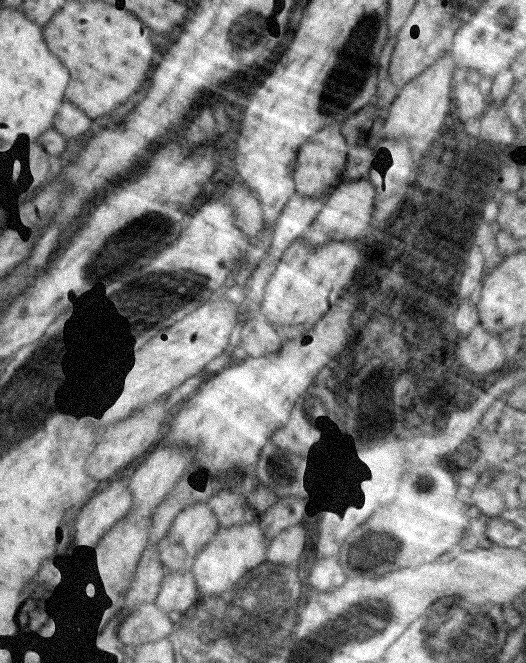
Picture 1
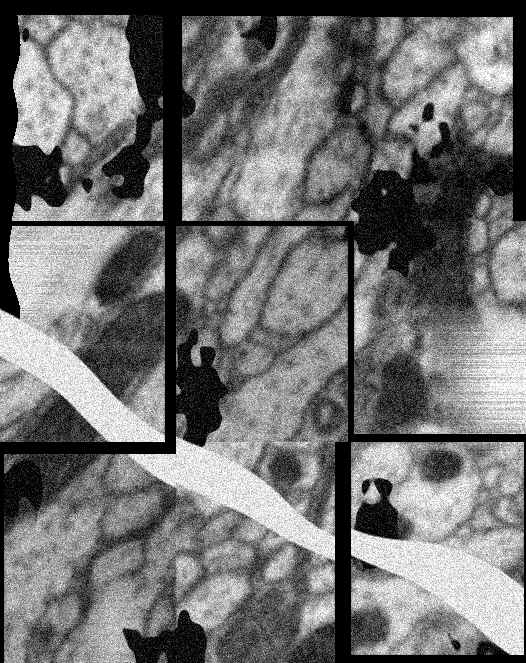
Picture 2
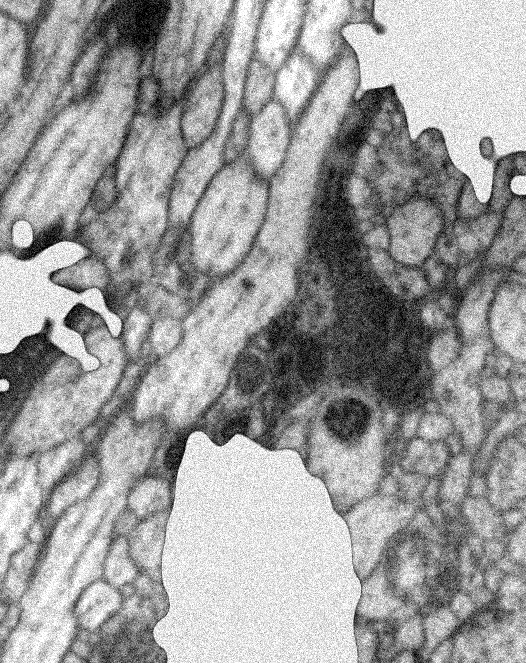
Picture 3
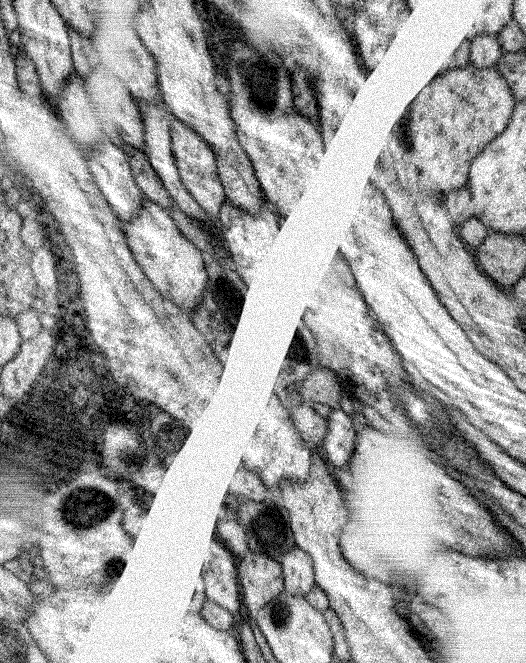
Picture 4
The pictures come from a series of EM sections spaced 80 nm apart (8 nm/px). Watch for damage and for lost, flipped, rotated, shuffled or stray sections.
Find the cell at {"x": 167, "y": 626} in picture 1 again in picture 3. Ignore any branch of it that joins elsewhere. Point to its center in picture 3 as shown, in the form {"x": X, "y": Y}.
{"x": 100, "y": 601}

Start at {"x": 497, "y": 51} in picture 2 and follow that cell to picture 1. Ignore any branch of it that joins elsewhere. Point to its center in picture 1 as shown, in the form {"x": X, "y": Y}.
{"x": 521, "y": 6}

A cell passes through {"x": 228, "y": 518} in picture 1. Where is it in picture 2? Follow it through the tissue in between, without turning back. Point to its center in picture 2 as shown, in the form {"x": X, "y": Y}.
{"x": 225, "y": 555}

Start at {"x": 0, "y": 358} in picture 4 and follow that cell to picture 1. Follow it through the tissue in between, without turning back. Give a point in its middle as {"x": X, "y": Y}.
{"x": 514, "y": 292}

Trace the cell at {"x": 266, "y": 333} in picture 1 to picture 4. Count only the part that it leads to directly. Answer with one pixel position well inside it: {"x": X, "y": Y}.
{"x": 312, "y": 428}

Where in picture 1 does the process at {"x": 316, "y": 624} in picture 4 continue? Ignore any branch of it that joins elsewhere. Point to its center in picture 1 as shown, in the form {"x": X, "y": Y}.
{"x": 231, "y": 554}

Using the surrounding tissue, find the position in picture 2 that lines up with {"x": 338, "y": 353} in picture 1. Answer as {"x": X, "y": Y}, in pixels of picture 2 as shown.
{"x": 358, "y": 342}

